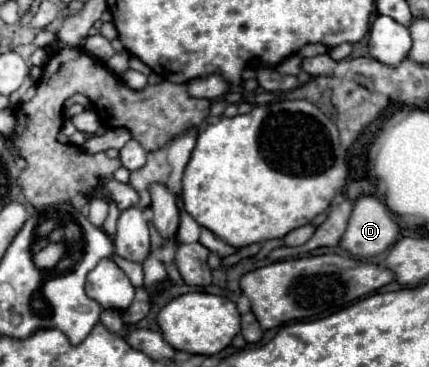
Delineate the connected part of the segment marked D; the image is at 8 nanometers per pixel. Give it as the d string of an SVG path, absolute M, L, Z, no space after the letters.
M361 196L341 238L341 246L357 256L377 256L399 236L399 226L389 208L375 196Z

